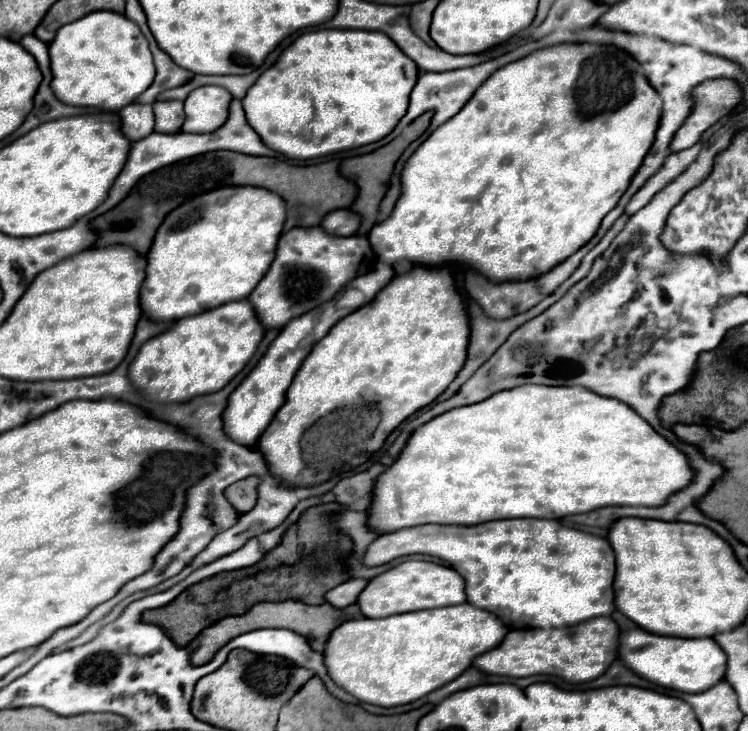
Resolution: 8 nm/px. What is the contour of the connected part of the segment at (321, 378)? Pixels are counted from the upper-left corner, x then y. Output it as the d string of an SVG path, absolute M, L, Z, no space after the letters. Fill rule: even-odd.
M414 266L412 272L396 276L374 302L340 320L302 362L286 392L284 406L256 444L268 470L284 488L306 488L364 464L400 422L448 388L466 360L466 346L468 316L450 268Z

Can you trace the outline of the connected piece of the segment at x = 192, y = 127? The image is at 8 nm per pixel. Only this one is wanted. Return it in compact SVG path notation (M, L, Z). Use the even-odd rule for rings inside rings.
M200 86L192 90L184 102L186 122L182 132L214 132L228 120L228 104L232 94L220 86Z

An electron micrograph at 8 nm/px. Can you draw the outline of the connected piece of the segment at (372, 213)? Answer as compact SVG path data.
M428 112L428 114L420 116L420 118L416 118L398 138L394 138L390 144L386 144L386 146L382 146L382 148L378 148L378 150L374 150L374 152L370 152L370 154L354 156L354 158L342 160L342 164L340 164L342 176L356 176L356 178L358 178L358 180L354 180L354 182L358 184L358 194L356 194L356 200L352 202L352 206L350 206L350 210L354 210L354 212L362 218L360 228L358 228L358 236L366 236L366 234L370 232L370 228L376 224L378 204L380 204L380 200L382 200L382 196L384 196L384 192L386 192L386 188L388 188L388 178L390 178L390 172L394 170L396 160L402 156L402 152L406 150L406 146L408 146L412 140L416 140L416 138L428 128L430 118L432 118L432 112Z

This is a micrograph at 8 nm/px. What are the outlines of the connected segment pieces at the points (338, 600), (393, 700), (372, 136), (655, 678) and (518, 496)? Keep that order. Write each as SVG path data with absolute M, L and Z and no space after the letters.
M350 578L350 580L342 582L340 586L332 588L326 594L326 602L330 602L336 608L346 608L358 600L358 596L366 588L366 584L368 584L366 578Z
M464 602L380 620L348 620L330 634L324 660L340 688L362 702L390 708L414 702L456 680L476 656L496 648L506 634L508 628L496 614Z
M324 28L302 34L280 60L256 80L242 104L248 124L256 128L268 148L294 160L312 160L360 148L388 136L404 116L416 80L416 64L412 64L384 32Z
M642 628L620 634L620 660L640 678L678 692L706 692L726 672L724 650L712 638L674 638L650 634Z
M520 386L512 390L498 392L488 400L478 404L460 406L456 410L444 412L428 424L420 426L410 438L400 458L378 478L374 486L374 500L368 524L376 528L376 532L396 532L400 528L418 526L418 524L480 524L488 520L500 518L564 518L568 514L582 514L596 508L608 506L656 506L668 500L668 494L676 492L676 488L684 488L692 480L692 472L688 472L688 460L684 460L684 452L680 452L674 444L670 444L664 436L660 436L640 414L636 414L628 404L594 394L588 388L580 386Z

